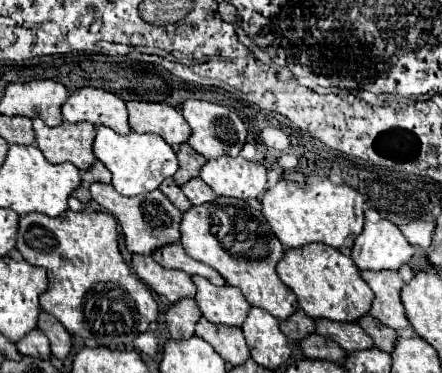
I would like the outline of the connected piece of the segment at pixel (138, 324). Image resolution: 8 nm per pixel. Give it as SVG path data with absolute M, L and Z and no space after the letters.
M66 211L58 221L30 213L30 217L20 219L16 249L28 263L48 271L50 285L40 297L46 313L56 317L72 335L88 339L90 345L132 349L134 339L158 319L158 303L124 263L118 237L118 223L110 213Z

